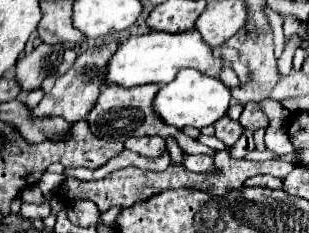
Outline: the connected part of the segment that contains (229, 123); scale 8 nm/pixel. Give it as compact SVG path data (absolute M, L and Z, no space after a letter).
M223 116L217 124L213 124L215 126L215 136L219 138L219 140L223 140L227 146L233 146L235 142L237 142L237 138L241 136L241 132L243 132L243 128L239 126L239 122L233 122L231 118L227 118L227 116Z

